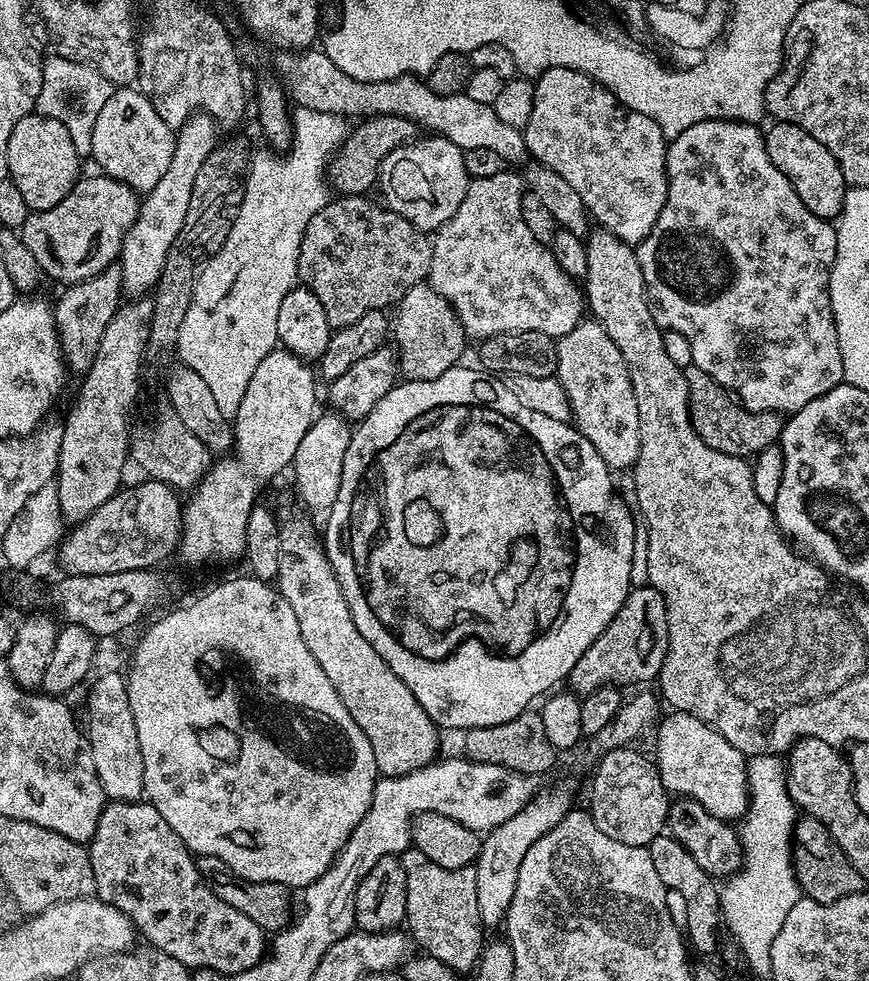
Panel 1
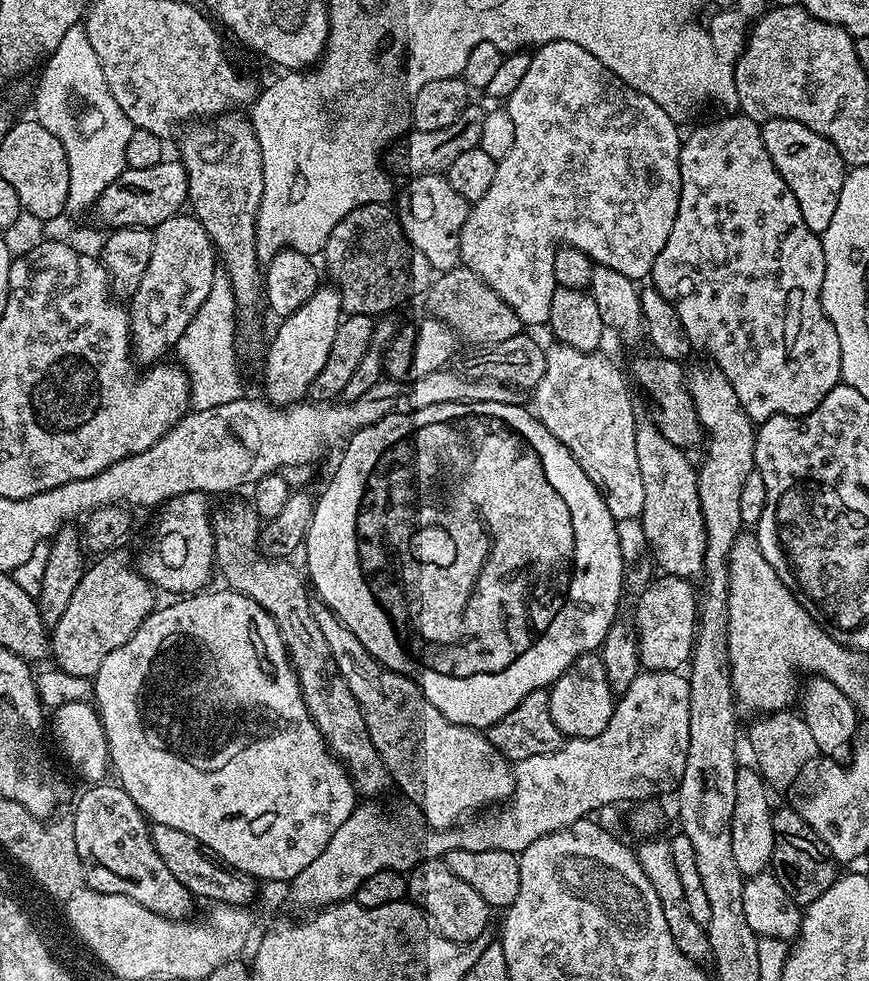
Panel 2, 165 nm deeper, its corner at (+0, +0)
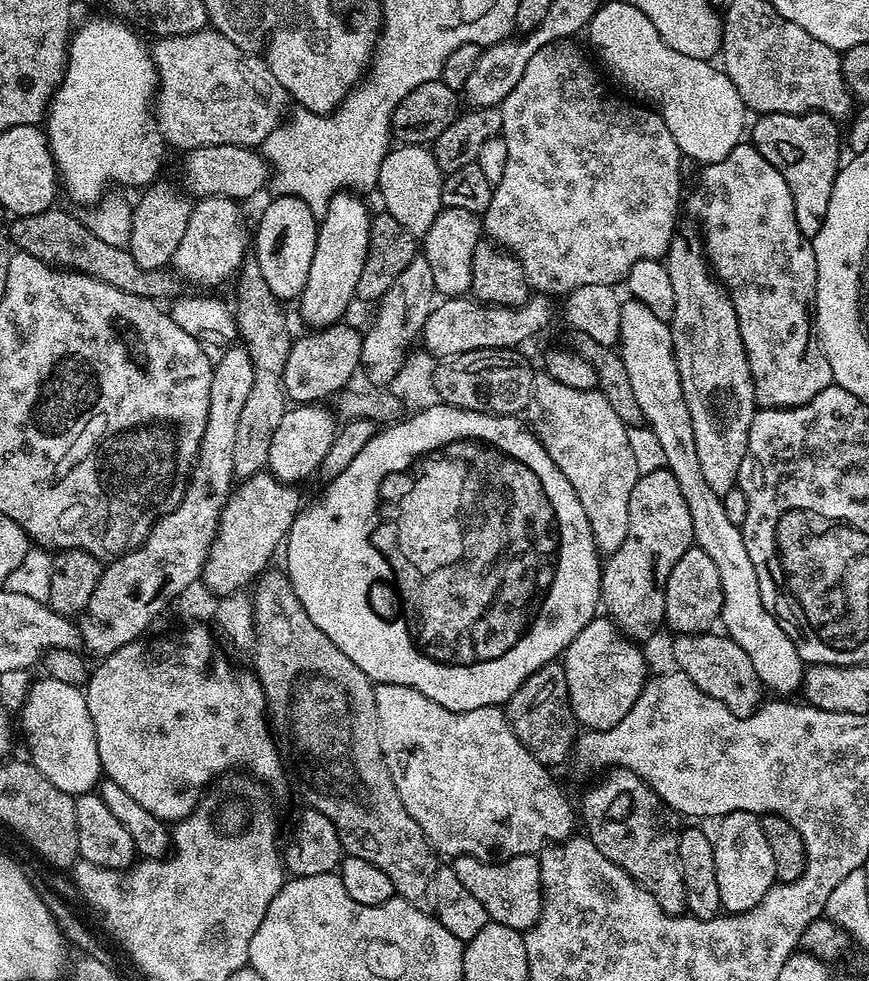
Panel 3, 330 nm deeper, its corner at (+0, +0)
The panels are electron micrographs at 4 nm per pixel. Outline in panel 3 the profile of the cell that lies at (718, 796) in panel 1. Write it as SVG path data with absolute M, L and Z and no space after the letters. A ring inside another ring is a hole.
M732 812L719 817L714 831L714 870L718 870L718 894L725 913L749 912L766 898L766 890L777 883L774 870L774 853L762 834L760 816L754 812Z

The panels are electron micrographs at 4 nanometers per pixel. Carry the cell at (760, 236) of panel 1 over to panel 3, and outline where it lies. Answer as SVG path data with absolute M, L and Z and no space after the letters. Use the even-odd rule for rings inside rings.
M750 142L734 146L722 162L705 164L699 171L700 185L689 196L687 193L686 212L688 208L700 223L698 232L704 241L704 254L738 314L738 330L750 362L756 403L760 408L797 408L833 387L834 381L830 362L826 362L814 339L814 312L810 305L816 295L816 259L811 239L798 230L790 186Z

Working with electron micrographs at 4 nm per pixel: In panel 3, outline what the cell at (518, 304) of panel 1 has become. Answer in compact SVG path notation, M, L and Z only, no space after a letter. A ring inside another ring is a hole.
M559 40L550 46L542 46L530 62L526 62L526 71L518 78L518 86L510 90L503 104L499 105L502 114L502 135L506 142L506 170L502 174L502 182L492 189L490 202L482 212L482 228L487 239L499 247L509 251L528 279L528 287L533 293L543 294L549 298L563 298L578 286L594 286L595 284L619 285L627 277L634 262L643 260L660 260L667 257L672 237L677 235L676 211L682 208L682 192L680 196L680 163L682 157L674 142L674 134L666 130L666 122L651 107L631 104L620 96L608 92L606 85L600 81L598 73L592 69L593 61L580 53L580 48L572 40Z

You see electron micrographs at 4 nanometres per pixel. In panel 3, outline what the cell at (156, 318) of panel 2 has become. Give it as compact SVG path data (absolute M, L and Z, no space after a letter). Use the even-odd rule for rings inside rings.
M202 196L193 203L190 222L186 222L186 232L182 234L182 240L178 242L178 248L174 250L170 265L171 271L185 285L201 284L204 287L201 289L210 290L208 288L214 284L220 284L223 280L228 279L231 281L239 273L240 265L246 258L246 253L244 253L244 220L240 217L240 208L241 205L228 196Z

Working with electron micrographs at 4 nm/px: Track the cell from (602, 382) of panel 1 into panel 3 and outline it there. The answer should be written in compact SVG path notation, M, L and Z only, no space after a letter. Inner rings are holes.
M546 374L533 375L532 400L526 416L546 454L554 458L554 466L558 466L558 470L566 474L566 482L574 486L574 494L578 494L578 502L582 502L582 510L586 510L597 549L604 554L618 550L626 538L630 490L634 490L636 479L641 476L630 450L629 425L614 414L614 406L610 406L596 388L574 390L572 386L554 382L554 378Z

